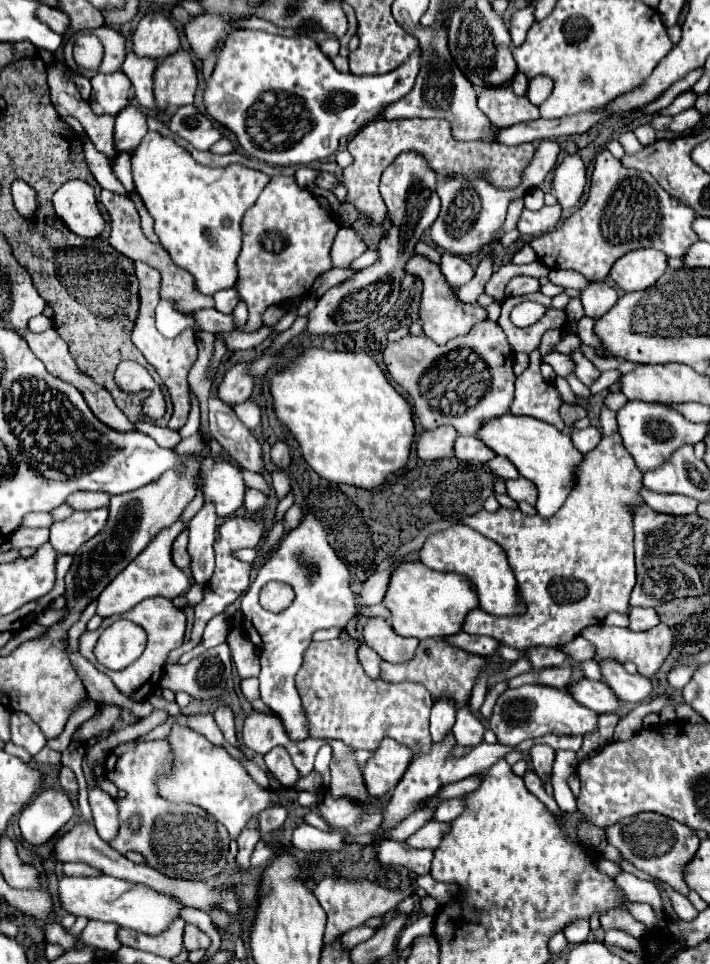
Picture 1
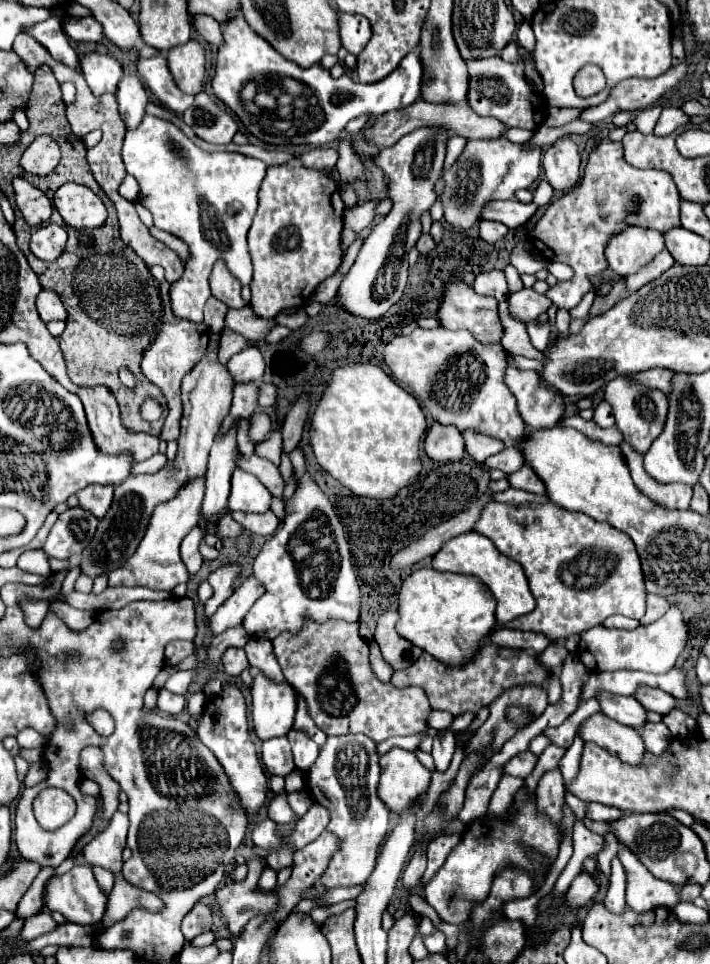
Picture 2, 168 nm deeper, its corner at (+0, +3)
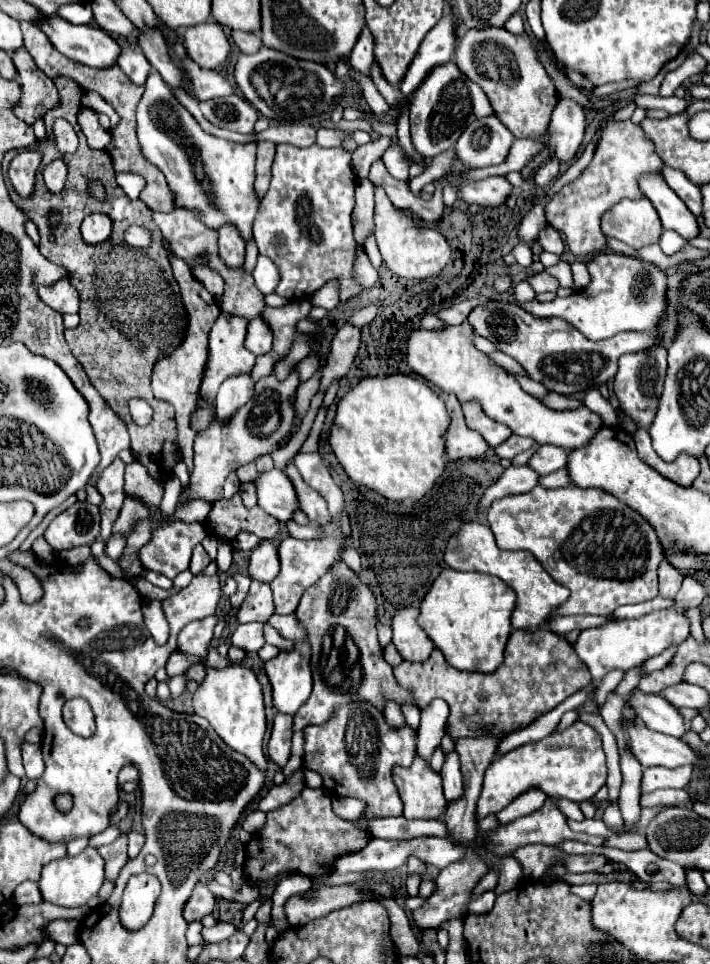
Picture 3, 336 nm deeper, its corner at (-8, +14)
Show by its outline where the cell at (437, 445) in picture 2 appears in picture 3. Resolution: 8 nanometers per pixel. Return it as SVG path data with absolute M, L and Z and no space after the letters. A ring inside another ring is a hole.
M453 394L445 396L445 406L451 418L451 424L445 432L445 452L451 460L459 460L459 458L481 458L487 450L489 444L485 444L485 440L481 438L479 432L471 430L465 420L463 420L463 410L461 404L457 402L457 398Z

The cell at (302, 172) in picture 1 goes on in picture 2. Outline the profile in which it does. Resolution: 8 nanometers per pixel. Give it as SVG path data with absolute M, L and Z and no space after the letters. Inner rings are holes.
M319 147L319 149L307 149L301 155L301 161L305 161L307 167L333 167L339 159L339 151L335 147Z

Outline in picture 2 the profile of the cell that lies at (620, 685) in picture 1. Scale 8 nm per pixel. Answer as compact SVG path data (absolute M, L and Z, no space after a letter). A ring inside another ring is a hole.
M639 687L635 693L635 699L647 709L647 711L655 711L659 715L667 715L669 711L675 709L675 699L673 695L661 691L661 689L653 689L653 687Z

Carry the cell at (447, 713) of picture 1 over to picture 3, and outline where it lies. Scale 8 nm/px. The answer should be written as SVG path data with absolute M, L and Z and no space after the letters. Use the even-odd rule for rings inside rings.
M449 752L445 754L445 762L443 762L443 770L441 770L441 778L443 778L443 792L445 798L457 800L463 794L463 782L461 782L461 770L459 770L461 762L457 758L457 752Z

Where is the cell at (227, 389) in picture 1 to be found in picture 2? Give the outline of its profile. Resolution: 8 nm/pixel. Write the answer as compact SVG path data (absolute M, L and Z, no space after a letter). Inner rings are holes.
M255 345L245 347L243 351L239 351L237 355L233 355L227 363L231 375L235 377L237 383L243 381L259 381L263 377L263 369L265 369L265 361L261 351Z

